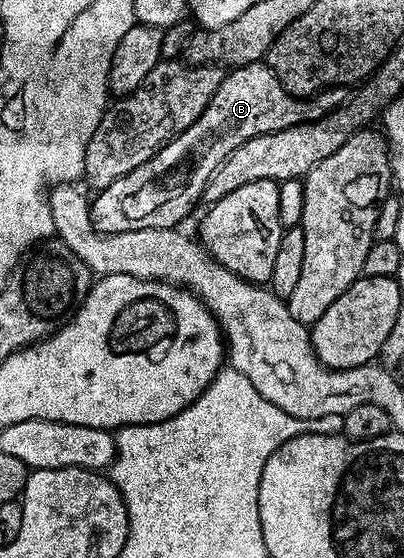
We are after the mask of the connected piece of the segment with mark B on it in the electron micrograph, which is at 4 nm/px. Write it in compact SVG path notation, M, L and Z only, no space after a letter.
M265 61L232 68L222 78L219 89L215 89L215 97L211 97L207 109L199 113L191 126L163 144L139 169L131 169L119 181L100 188L94 199L92 196L88 209L95 229L103 233L127 233L131 229L181 225L197 199L199 203L204 196L211 173L223 165L231 149L239 149L251 137L275 133L325 115L338 106L336 93L324 89L306 101L289 93Z

